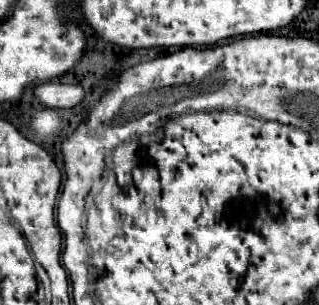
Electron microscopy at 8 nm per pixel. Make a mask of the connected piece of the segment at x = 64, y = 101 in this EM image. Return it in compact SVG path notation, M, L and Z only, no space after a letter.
M45 82L35 88L35 96L43 106L49 108L73 108L83 102L85 90L79 84L57 84Z

